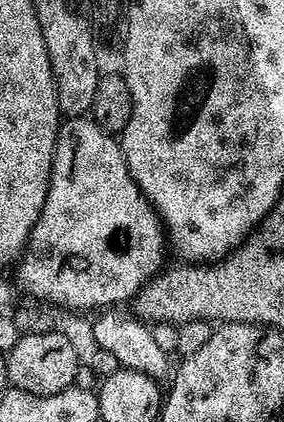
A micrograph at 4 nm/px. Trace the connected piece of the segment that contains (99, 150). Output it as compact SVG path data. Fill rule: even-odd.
M67 117L60 122L57 141L55 142L55 156L51 166L51 184L45 197L45 205L37 225L33 225L31 236L27 239L27 246L18 260L19 275L33 294L39 297L51 297L61 303L67 303L73 307L99 307L95 309L107 309L112 305L123 305L126 299L132 300L138 296L141 288L148 279L158 275L163 263L163 243L165 247L165 228L159 218L154 204L143 195L142 189L133 181L133 177L127 168L127 162L123 156L120 140L112 132L105 130L103 126L95 122L91 117Z

